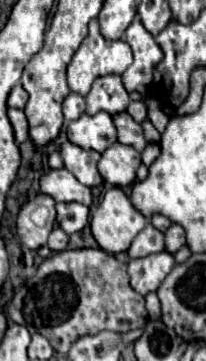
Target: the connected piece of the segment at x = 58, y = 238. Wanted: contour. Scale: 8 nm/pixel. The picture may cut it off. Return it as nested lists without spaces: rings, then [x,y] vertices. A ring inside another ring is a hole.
[[[54,227],[54,231],[48,237],[48,247],[50,247],[52,253],[60,253],[60,251],[66,249],[68,241],[70,241],[70,237],[60,227]]]

